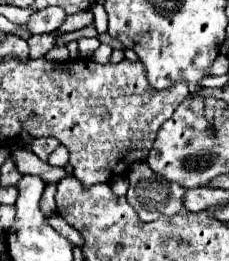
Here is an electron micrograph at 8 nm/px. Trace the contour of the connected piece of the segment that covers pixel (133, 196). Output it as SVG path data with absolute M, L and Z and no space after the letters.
M134 162L128 170L128 178L130 188L126 198L142 222L152 222L160 216L188 214L184 206L186 188L152 172L148 162Z

